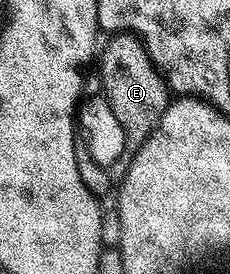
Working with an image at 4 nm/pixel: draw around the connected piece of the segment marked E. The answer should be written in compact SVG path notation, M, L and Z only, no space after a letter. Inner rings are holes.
M116 33L111 36L112 39L108 44L103 44L102 50L98 55L98 63L100 59L100 83L104 88L102 88L102 94L106 101L109 102L110 108L114 111L114 116L118 117L119 124L122 125L122 130L125 133L125 141L129 148L135 149L141 147L144 142L152 136L152 132L156 130L160 125L160 118L162 117L162 113L165 109L168 108L168 104L170 102L170 88L164 78L163 75L160 74L160 70L156 68L156 64L152 62L152 58L150 57L150 53L144 47L144 40L140 38L138 35L134 35L131 33Z

